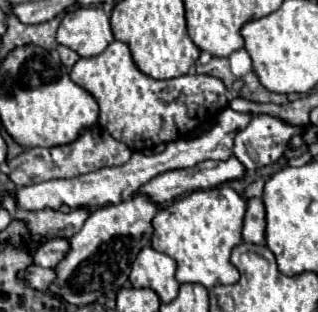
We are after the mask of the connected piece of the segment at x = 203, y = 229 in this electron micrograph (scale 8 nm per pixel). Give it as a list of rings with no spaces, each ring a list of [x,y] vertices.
[[[215,187],[215,189],[201,189],[193,191],[187,197],[173,201],[171,205],[163,207],[153,221],[153,239],[151,247],[161,251],[177,261],[175,279],[179,283],[199,283],[207,289],[215,285],[233,285],[239,281],[239,271],[231,263],[231,251],[241,245],[241,231],[243,231],[243,217],[247,211],[247,201],[231,187]]]

